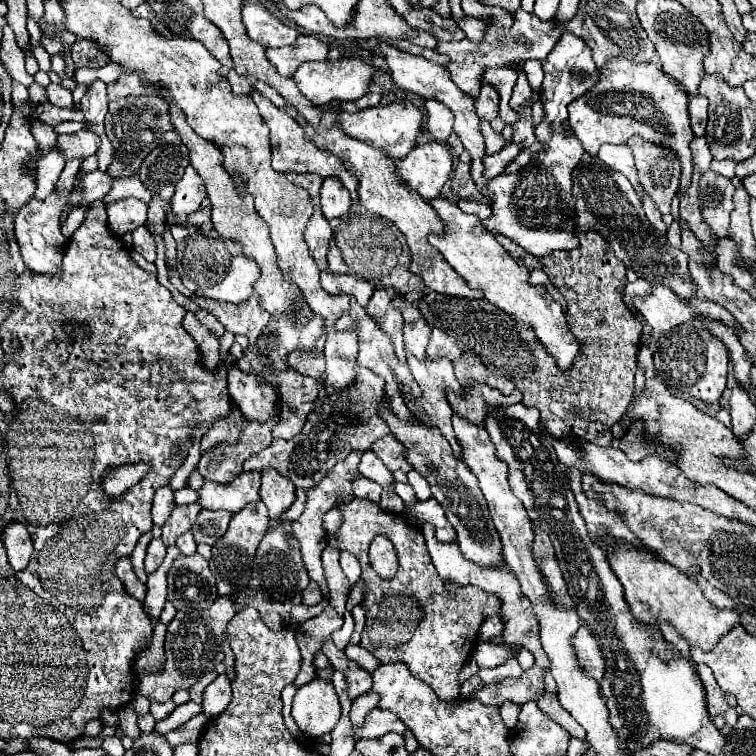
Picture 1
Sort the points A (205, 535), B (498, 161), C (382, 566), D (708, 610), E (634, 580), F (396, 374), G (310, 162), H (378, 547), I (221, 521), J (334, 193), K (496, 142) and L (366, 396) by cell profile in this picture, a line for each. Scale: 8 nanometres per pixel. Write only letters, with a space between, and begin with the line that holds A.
A I
B
C H
D E
F
G
J
K
L

